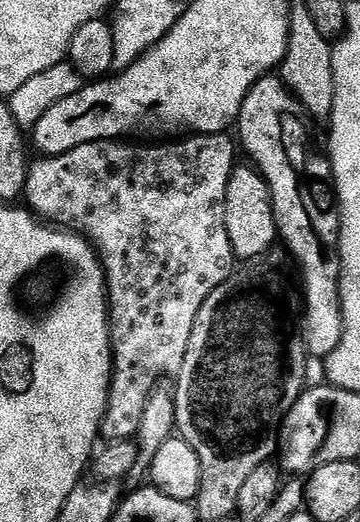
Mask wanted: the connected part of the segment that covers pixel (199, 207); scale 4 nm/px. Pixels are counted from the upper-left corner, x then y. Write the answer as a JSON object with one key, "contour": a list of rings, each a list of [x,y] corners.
{"contour":[[[224,132],[186,135],[169,143],[93,141],[72,147],[64,155],[39,156],[38,161],[29,162],[25,204],[43,222],[86,238],[98,254],[106,277],[112,372],[100,433],[107,442],[137,438],[151,393],[165,377],[173,378],[180,371],[184,355],[188,355],[188,339],[192,339],[192,327],[204,299],[227,281],[235,268],[228,227],[224,227],[228,179],[236,168],[236,145],[230,137]]]}

